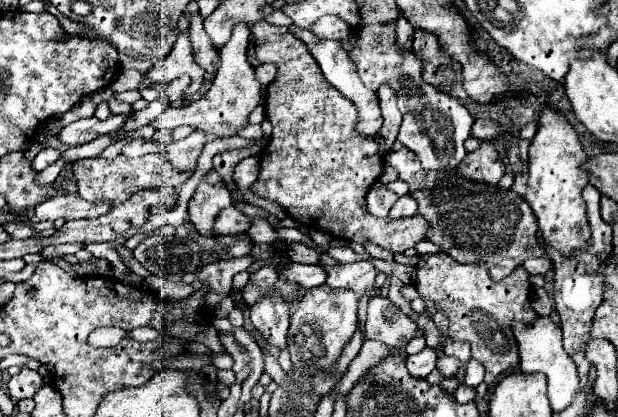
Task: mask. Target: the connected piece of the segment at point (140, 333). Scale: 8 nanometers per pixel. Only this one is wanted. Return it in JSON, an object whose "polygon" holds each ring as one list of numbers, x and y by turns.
{"polygon":[[139,327,134,329,129,333,130,337,139,341,139,342,147,342,147,341,159,341,161,342,162,337,159,331,155,330,151,327]]}

